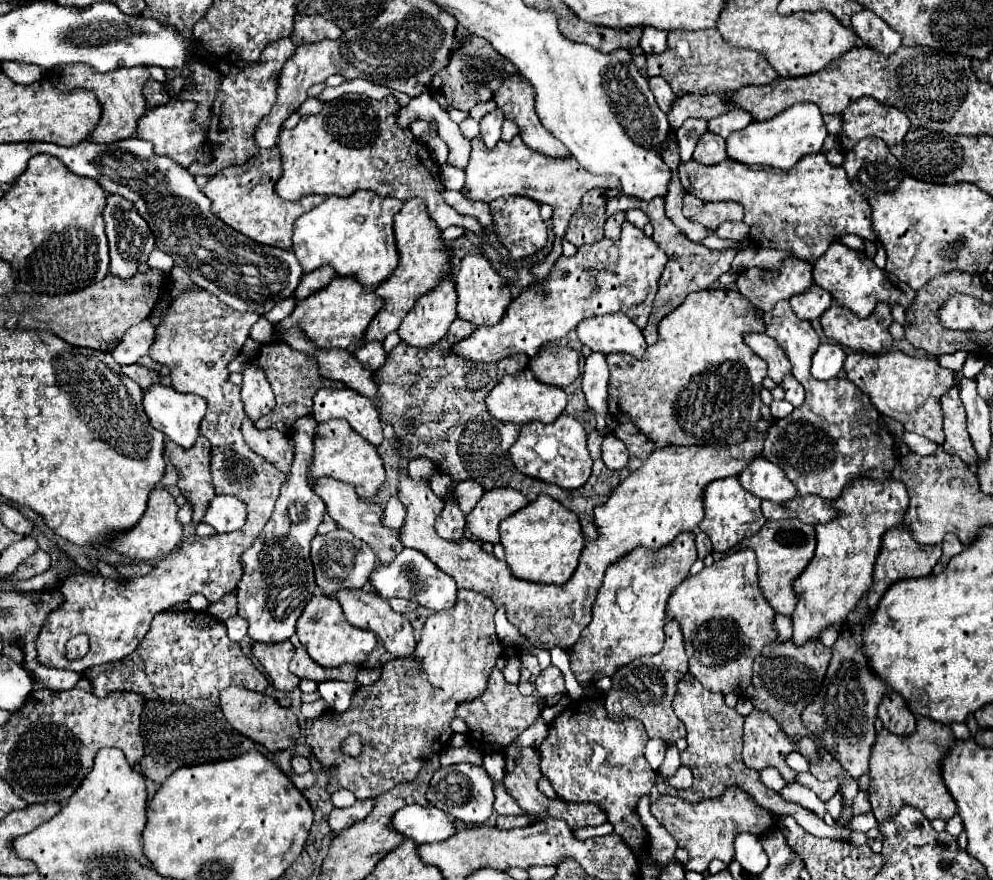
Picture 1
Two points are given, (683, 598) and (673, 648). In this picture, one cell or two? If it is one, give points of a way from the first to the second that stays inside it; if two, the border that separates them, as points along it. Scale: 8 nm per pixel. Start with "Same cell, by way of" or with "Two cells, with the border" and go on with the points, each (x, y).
Two cells, with the border (674, 620), (680, 623), (682, 633), (684, 634), (684, 645), (689, 661), (689, 675)

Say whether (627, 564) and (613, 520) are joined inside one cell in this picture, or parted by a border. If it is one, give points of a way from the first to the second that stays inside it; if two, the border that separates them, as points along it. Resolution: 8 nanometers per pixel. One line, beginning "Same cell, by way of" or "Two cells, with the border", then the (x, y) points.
Two cells, with the border (598, 591), (602, 586), (606, 569), (622, 557), (622, 555), (626, 555), (632, 549), (641, 546), (649, 550), (663, 547)

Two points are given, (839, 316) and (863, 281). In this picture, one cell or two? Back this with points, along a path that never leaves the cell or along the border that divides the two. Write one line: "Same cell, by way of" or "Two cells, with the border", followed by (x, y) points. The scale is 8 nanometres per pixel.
Two cells, with the border (834, 303), (846, 307), (846, 309), (849, 309), (860, 319), (869, 317), (880, 301), (889, 303), (891, 306)

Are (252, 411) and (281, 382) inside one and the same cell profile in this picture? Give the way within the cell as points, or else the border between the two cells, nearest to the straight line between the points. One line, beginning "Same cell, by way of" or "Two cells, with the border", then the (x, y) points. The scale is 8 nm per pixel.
Two cells, with the border (250, 361), (262, 366), (262, 369), (266, 372), (266, 377), (270, 382), (276, 402), (276, 406), (270, 413), (262, 415), (262, 417), (254, 422)

